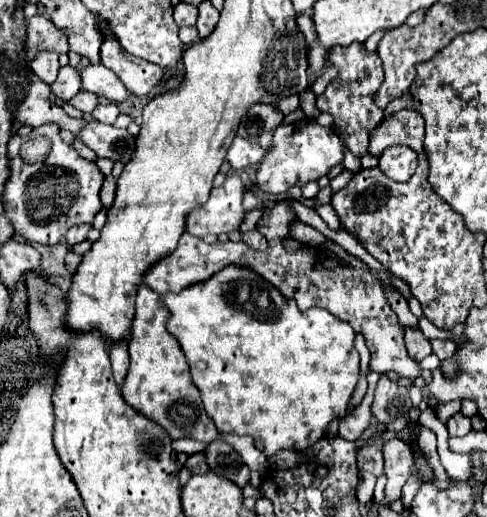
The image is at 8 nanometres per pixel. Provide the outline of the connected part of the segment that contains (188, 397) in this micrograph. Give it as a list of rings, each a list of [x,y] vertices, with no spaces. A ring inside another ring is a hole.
[[[138,286],[136,290],[136,314],[132,320],[132,336],[128,340],[130,350],[130,368],[126,374],[126,380],[120,388],[124,400],[142,416],[150,418],[158,426],[162,426],[168,436],[174,438],[192,438],[196,442],[212,442],[212,438],[224,438],[228,440],[242,456],[242,460],[248,464],[250,470],[264,472],[268,470],[268,460],[260,450],[254,446],[254,440],[248,436],[220,436],[216,432],[214,422],[208,418],[202,402],[200,392],[192,384],[192,378],[188,374],[188,364],[184,360],[184,354],[176,342],[166,330],[168,310],[160,306],[160,296],[152,292],[148,286]]]

